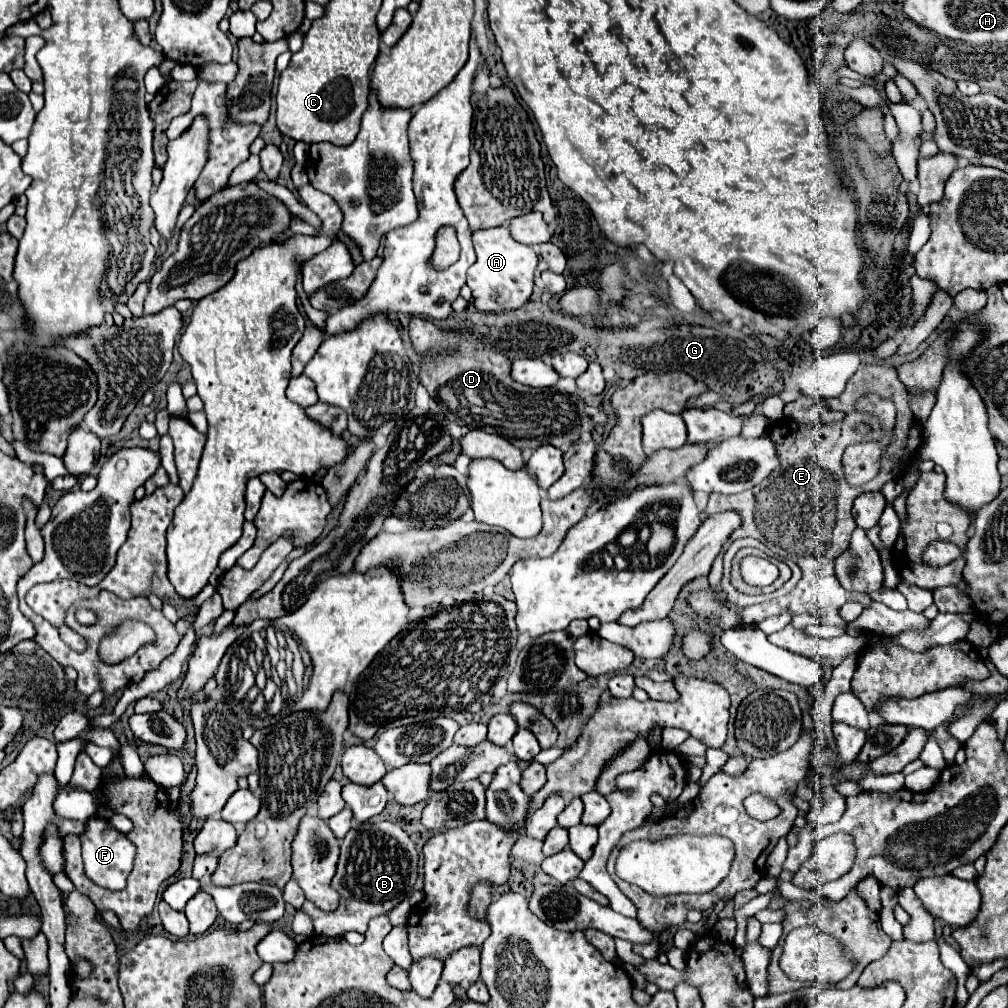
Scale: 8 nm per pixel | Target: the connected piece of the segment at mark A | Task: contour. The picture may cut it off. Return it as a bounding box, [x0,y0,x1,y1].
[468,226,538,312]

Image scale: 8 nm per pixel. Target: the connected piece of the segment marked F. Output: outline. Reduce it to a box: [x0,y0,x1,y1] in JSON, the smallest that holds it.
[80,816,134,890]

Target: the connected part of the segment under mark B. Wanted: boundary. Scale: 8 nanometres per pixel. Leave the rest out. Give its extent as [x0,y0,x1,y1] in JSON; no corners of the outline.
[302,822,418,938]

